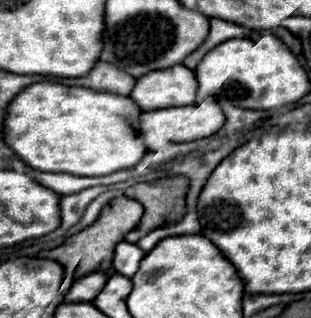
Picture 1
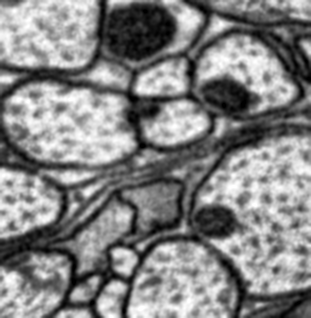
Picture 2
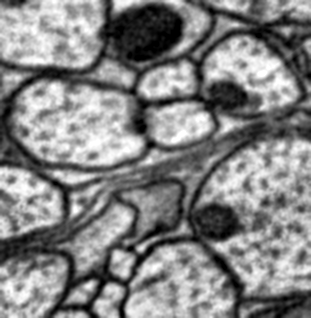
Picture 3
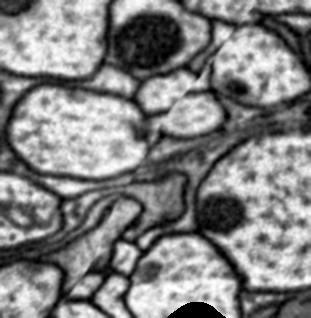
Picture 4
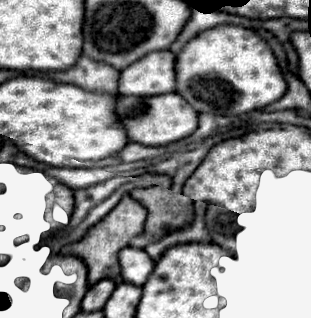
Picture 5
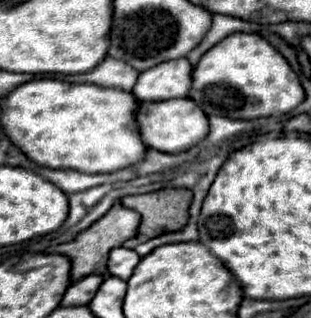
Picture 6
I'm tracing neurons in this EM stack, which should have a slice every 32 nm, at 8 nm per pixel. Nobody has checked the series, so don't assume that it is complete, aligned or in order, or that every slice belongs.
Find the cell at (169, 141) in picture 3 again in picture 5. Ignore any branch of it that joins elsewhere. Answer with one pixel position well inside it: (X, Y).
(158, 122)

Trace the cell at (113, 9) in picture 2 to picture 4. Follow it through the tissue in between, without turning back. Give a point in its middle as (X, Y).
(150, 34)

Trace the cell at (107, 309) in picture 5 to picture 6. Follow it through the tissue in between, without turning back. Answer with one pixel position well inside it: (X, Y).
(108, 305)

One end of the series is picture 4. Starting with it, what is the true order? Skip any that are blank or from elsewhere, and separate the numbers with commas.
4, 1, 3, 6, 2, 5

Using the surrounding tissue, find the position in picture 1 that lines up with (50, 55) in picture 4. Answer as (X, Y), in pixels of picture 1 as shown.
(49, 52)

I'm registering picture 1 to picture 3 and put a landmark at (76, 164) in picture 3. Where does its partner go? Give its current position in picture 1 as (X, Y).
(70, 170)

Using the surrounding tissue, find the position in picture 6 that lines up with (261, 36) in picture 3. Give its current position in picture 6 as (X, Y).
(264, 36)

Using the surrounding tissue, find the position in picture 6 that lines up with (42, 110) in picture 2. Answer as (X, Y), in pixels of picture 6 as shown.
(40, 110)

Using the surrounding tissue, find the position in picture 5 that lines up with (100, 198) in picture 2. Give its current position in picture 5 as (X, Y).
(111, 199)

